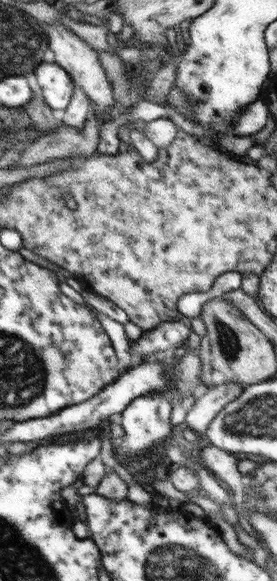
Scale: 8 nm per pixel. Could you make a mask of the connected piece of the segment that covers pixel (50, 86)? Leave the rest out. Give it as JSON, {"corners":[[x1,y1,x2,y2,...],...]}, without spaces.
{"corners":[[43,62,30,74,36,77,42,97,51,109,67,109,73,95,71,75,59,64]]}

